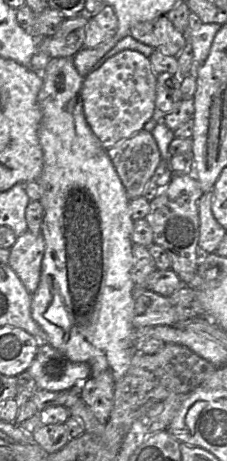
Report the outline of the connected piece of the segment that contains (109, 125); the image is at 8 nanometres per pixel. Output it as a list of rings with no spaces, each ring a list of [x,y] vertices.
[[[123,50],[84,77],[79,93],[84,116],[104,149],[138,133],[153,117],[157,75],[149,58],[134,50]]]

